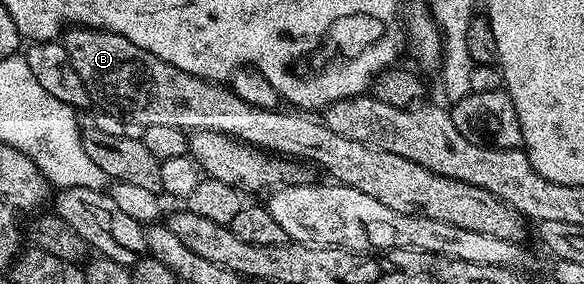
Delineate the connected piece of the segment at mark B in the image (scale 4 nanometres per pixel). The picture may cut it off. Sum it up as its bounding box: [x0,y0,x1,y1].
[62,25,529,243]

